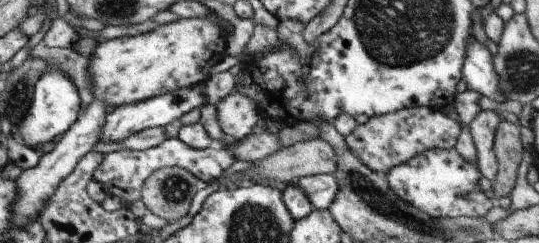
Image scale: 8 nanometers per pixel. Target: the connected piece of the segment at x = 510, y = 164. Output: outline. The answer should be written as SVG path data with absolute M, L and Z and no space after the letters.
M502 120L495 137L495 153L498 159L498 175L493 180L492 190L496 198L508 197L514 185L516 167L522 159L522 145L516 125Z

